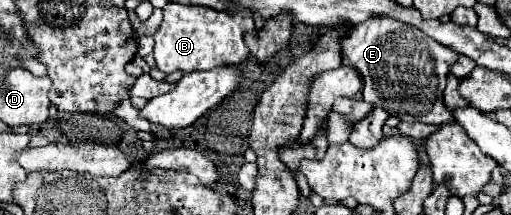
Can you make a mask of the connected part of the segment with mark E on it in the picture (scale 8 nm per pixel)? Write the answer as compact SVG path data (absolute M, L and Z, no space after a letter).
M386 16L356 24L350 36L342 40L342 62L360 72L364 80L364 100L374 106L382 106L388 114L398 116L404 122L436 126L454 122L452 112L448 112L442 102L442 92L450 64L456 62L456 58L458 54L454 50L438 44L422 30Z

